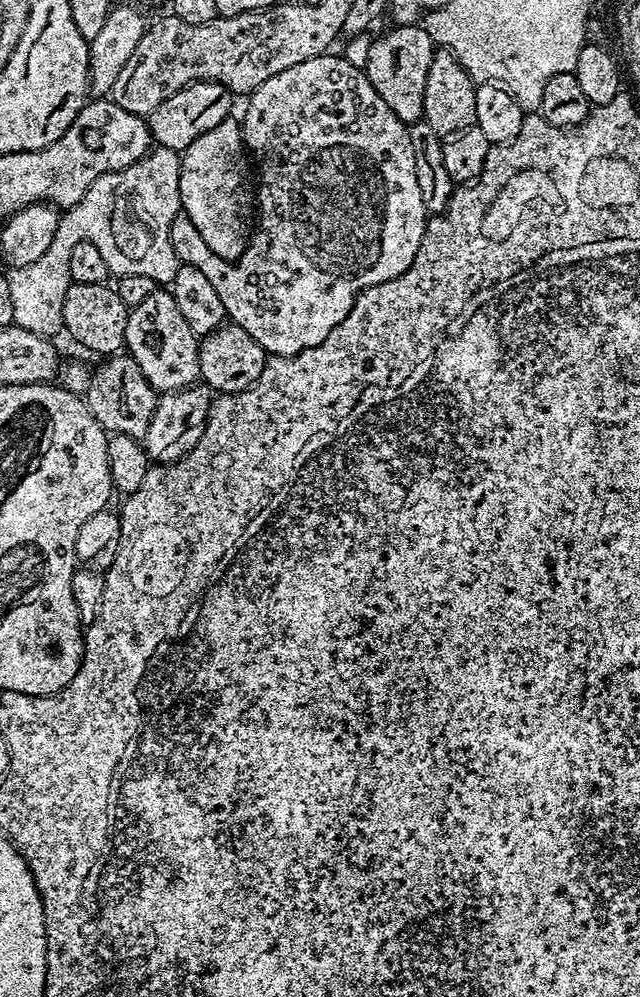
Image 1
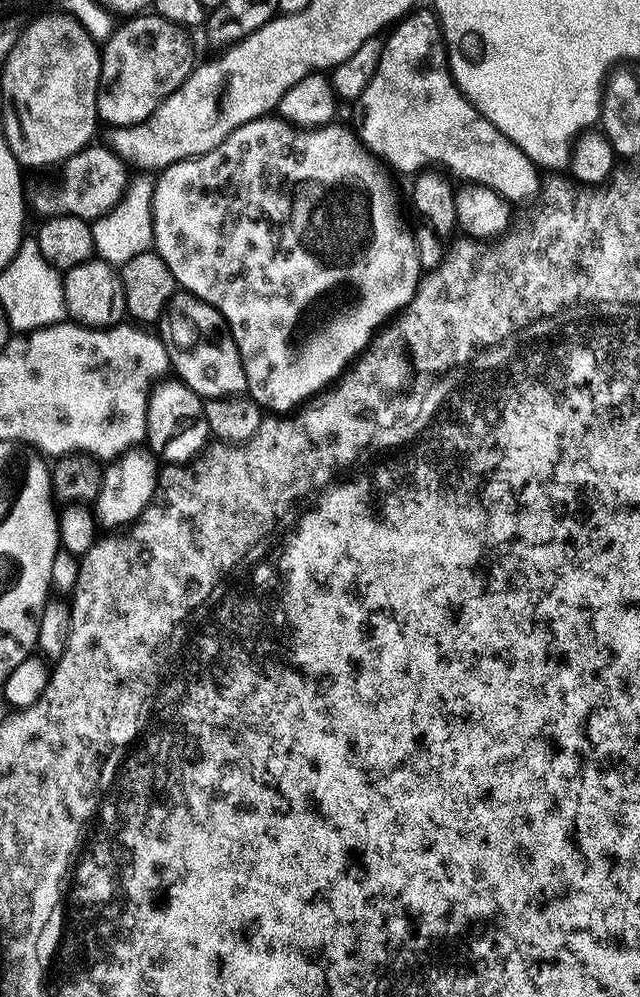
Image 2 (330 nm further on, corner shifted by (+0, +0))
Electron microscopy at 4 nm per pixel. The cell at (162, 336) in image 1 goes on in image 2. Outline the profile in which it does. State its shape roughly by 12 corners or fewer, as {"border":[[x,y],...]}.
{"border":[[178,378],[148,398],[149,449],[168,464],[191,461],[209,439],[203,397]]}

